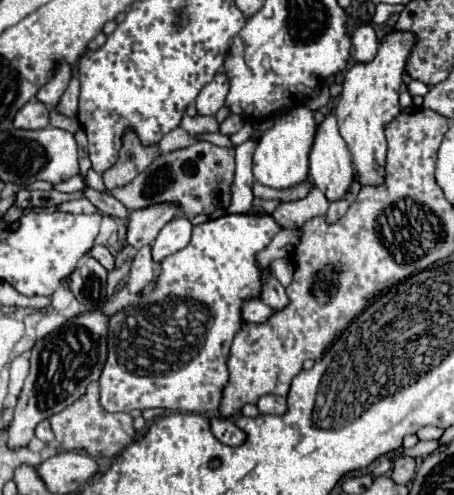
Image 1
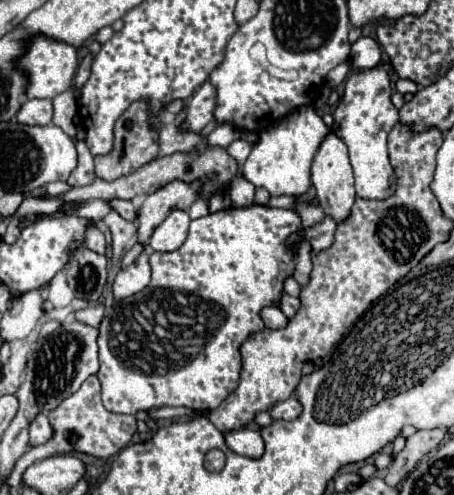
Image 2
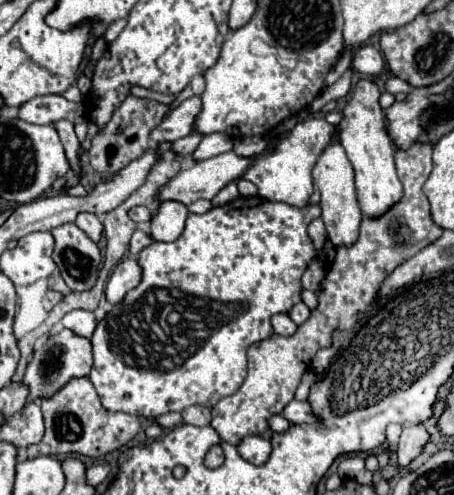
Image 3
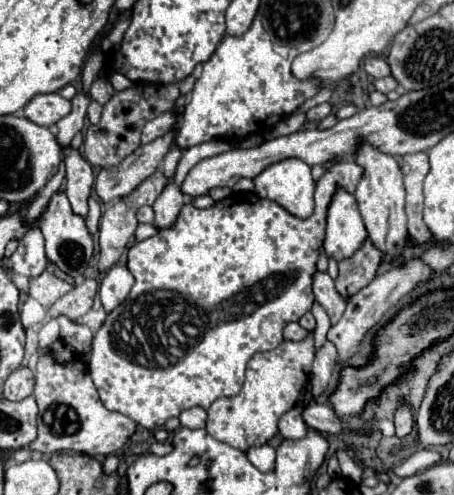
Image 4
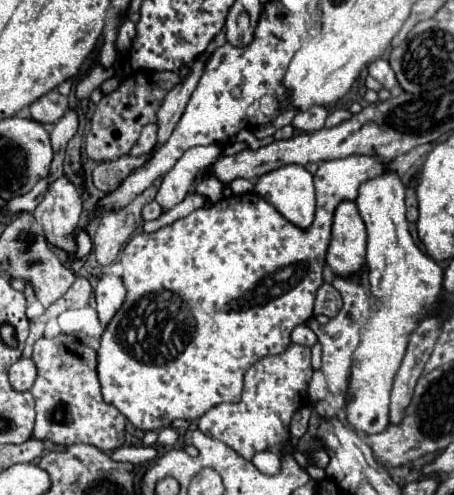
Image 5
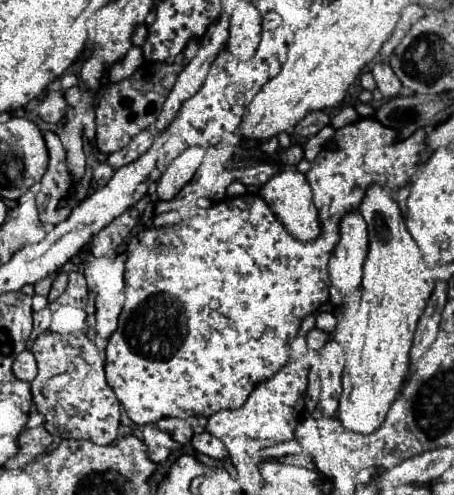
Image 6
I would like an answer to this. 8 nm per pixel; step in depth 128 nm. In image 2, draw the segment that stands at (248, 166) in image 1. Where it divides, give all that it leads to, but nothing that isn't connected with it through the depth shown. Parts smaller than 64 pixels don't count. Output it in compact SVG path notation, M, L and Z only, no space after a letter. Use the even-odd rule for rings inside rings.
M240 172L238 176L230 182L230 200L234 208L246 208L254 204L254 184L248 182Z

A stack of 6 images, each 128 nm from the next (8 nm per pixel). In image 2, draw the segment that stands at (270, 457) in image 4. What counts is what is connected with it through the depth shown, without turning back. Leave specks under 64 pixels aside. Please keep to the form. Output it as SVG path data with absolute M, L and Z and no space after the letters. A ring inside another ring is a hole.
M240 428L234 432L226 432L224 440L226 440L228 448L234 450L236 454L250 456L250 458L260 458L264 454L264 440L258 430Z

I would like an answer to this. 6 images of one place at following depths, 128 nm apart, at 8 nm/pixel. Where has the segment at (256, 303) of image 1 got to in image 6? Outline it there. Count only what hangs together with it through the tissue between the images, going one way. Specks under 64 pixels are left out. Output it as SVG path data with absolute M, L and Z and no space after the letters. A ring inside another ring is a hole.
M314 328L314 330L310 330L308 332L308 336L306 336L306 342L308 342L308 348L312 348L312 350L318 350L318 348L322 348L322 344L328 340L328 332L324 332L324 330L318 330L318 328Z

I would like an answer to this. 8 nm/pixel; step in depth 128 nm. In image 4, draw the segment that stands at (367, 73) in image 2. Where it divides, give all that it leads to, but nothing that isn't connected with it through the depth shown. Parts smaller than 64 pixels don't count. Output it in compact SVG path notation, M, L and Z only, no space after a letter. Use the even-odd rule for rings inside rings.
M362 142L356 150L354 162L362 166L364 174L360 182L356 184L356 202L362 214L362 220L366 224L368 236L376 248L380 248L386 254L386 262L394 260L402 254L406 244L406 212L404 212L404 184L402 184L402 172L394 156L384 154L370 146L368 142Z

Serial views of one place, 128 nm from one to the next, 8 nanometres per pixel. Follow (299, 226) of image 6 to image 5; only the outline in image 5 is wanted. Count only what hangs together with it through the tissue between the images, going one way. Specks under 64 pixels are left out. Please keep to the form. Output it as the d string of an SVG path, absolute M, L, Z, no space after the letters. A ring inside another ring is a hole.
M286 164L260 176L256 192L294 226L308 228L312 224L316 208L314 182L304 166Z

